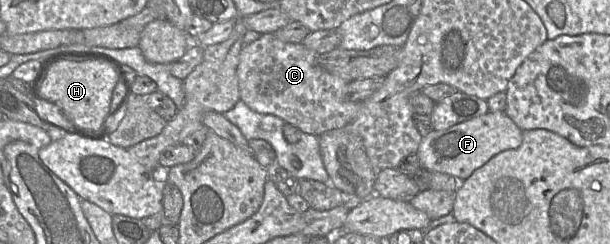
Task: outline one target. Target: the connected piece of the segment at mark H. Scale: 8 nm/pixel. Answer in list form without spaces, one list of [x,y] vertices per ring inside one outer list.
[[[61,60],[53,64],[37,93],[39,99],[56,104],[74,125],[73,128],[98,132],[109,112],[118,76],[112,65],[103,60]]]

